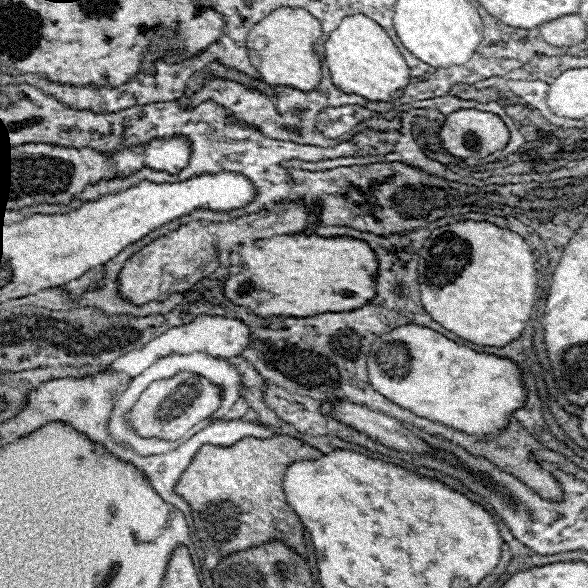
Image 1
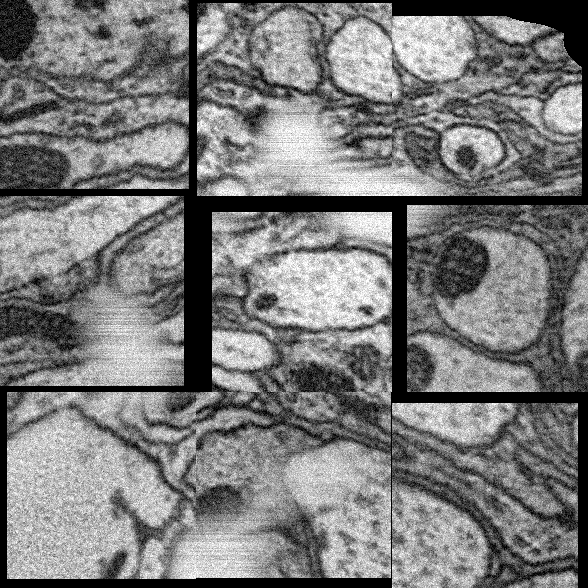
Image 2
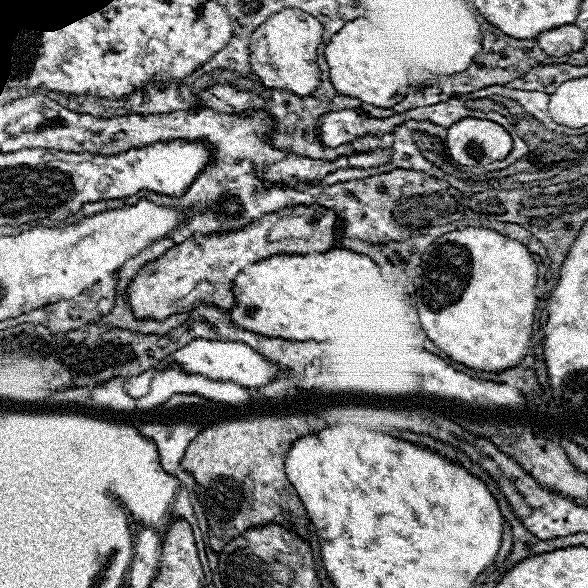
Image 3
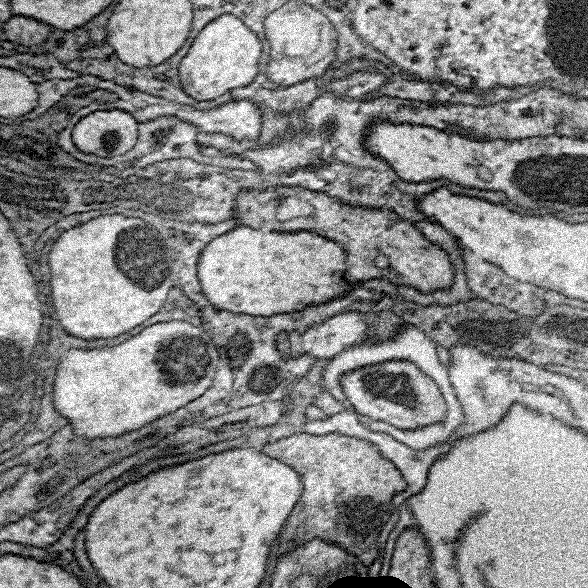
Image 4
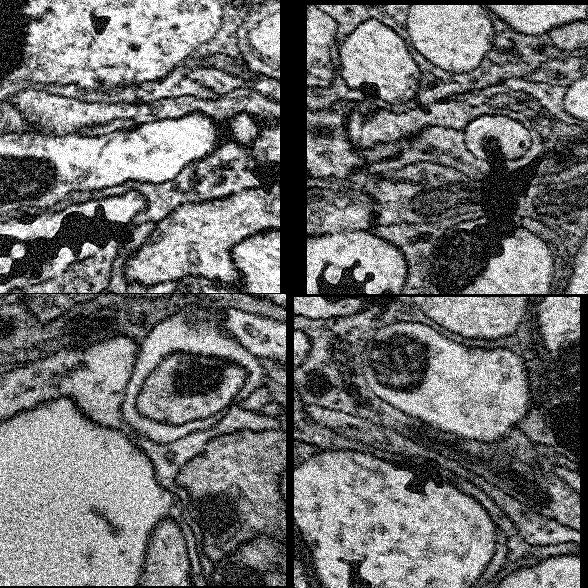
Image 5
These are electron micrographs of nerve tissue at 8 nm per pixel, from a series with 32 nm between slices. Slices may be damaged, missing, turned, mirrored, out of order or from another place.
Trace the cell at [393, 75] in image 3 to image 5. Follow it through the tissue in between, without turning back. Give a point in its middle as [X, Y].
[374, 60]

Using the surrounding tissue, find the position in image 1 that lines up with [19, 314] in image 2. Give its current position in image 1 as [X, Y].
[31, 320]

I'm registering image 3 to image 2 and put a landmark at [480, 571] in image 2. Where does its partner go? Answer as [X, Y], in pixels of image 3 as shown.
[492, 549]

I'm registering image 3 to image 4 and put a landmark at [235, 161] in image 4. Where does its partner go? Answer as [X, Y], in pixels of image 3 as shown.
[351, 173]

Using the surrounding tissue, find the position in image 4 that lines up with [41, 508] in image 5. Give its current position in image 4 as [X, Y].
[537, 511]

